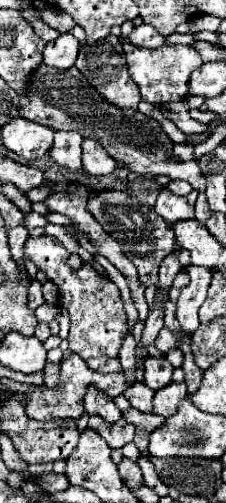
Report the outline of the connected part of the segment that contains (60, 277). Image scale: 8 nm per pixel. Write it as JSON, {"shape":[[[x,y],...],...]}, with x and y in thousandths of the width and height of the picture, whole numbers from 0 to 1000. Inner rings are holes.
{"shape":[[[217,467],[128,471],[111,479],[111,511],[128,511],[164,535],[181,535],[208,555],[243,559],[261,571],[270,602],[296,606],[296,618],[314,626],[314,654],[305,654],[305,694],[429,742],[518,742],[535,738],[527,726],[527,690],[544,682],[544,670],[571,662],[562,626],[527,590],[527,575],[509,563],[465,555],[447,543],[429,543],[403,527],[376,527],[350,539],[314,539],[296,527],[305,499]]]}

